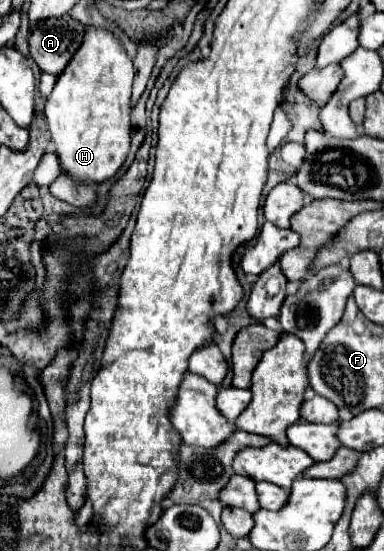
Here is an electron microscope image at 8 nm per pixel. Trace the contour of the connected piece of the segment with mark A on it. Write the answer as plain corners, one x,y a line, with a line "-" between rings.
72,16
46,18
30,28
30,56
42,72
58,76
66,62
80,48
84,26

